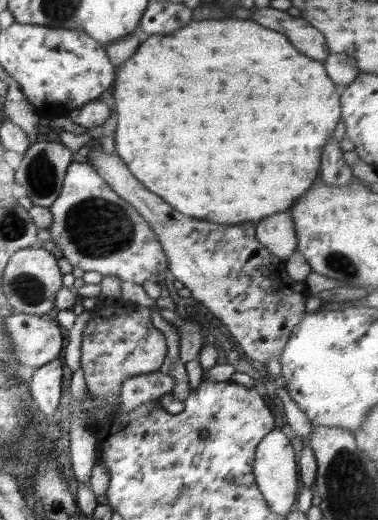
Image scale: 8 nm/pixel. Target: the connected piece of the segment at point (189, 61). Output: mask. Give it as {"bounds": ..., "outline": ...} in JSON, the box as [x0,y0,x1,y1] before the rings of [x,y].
{"bounds":[113,20,342,225],"outline":[[[201,20],[183,26],[173,34],[151,34],[137,52],[121,64],[113,86],[113,112],[117,116],[114,133],[115,153],[117,153],[133,176],[145,188],[168,202],[179,213],[193,218],[223,225],[240,225],[242,222],[256,223],[275,212],[287,211],[296,200],[313,184],[319,176],[319,160],[325,142],[333,136],[333,130],[342,118],[341,94],[337,94],[337,84],[329,78],[323,61],[309,58],[296,49],[284,34],[263,28],[251,20]]]}

